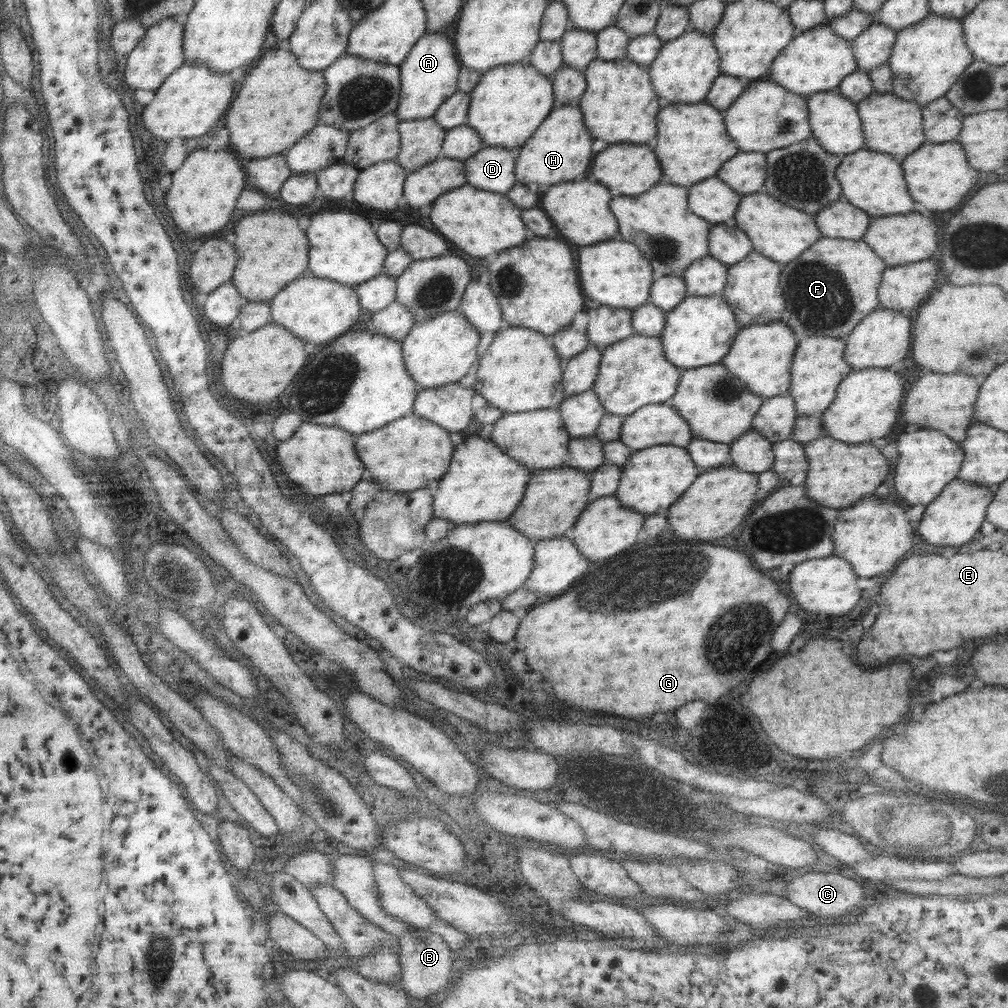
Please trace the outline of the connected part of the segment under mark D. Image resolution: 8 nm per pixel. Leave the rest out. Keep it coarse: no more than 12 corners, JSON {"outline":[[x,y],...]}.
{"outline":[[483,146],[464,161],[467,184],[499,195],[515,184],[516,151]]}

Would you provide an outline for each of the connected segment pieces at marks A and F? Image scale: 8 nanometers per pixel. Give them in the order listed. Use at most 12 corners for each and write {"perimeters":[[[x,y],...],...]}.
{"perimeters":[[[445,33],[424,34],[399,67],[400,121],[433,117],[462,66]],[[822,236],[781,267],[798,341],[845,340],[883,308],[885,260]]]}

